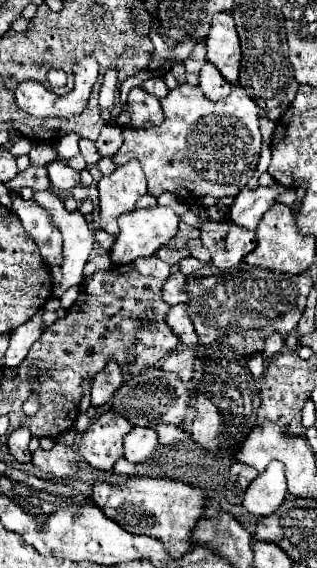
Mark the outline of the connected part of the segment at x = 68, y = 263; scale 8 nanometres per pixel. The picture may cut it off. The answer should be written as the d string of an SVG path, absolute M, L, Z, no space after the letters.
M50 191L34 193L34 201L44 207L52 219L52 225L60 229L64 239L64 265L62 283L54 287L54 297L60 299L70 287L82 283L82 269L94 249L94 235L80 211L66 211L62 199Z

